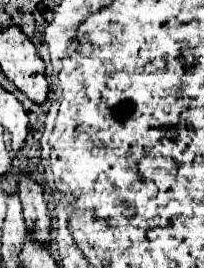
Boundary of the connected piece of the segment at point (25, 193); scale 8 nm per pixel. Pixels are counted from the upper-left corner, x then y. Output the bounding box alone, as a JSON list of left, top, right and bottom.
[18,173,50,243]

